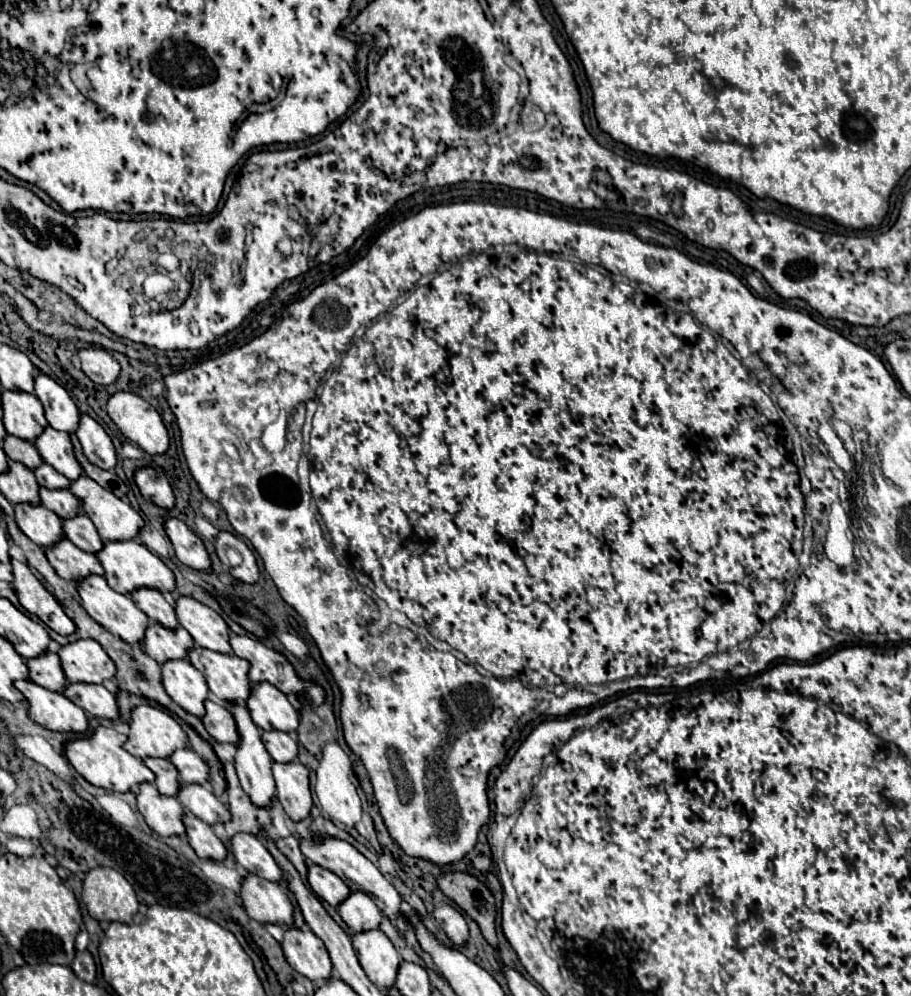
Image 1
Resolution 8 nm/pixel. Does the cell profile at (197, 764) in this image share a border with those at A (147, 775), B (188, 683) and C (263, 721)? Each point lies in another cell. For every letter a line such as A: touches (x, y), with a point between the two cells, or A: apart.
A: apart
B: apart
C: apart

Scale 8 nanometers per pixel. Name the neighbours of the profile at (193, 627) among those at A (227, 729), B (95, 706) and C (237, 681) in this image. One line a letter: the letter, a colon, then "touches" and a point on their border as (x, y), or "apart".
A: apart
B: apart
C: touches (211, 650)

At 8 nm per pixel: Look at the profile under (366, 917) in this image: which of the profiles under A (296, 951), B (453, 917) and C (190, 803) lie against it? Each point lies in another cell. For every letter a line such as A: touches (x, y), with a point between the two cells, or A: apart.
A: apart
B: apart
C: apart

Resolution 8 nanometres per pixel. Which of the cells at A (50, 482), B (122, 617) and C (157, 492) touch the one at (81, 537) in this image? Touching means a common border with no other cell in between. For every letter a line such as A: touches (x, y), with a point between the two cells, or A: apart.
A: apart
B: apart
C: apart

